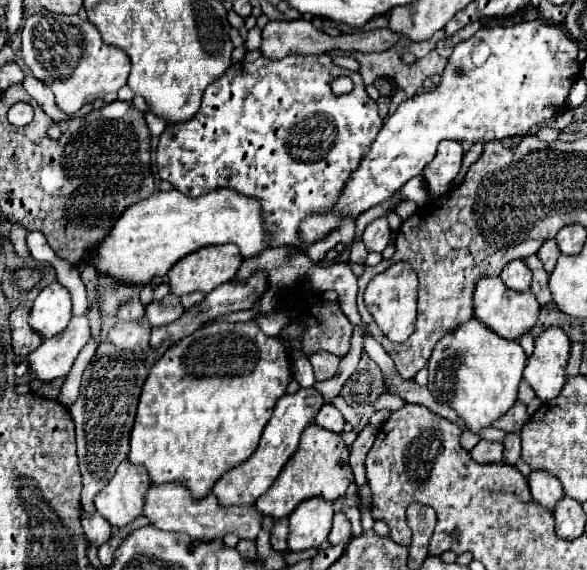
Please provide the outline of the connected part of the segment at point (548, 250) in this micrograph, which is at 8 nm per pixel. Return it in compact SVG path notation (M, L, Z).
M548 240L548 242L544 242L544 246L538 250L538 258L542 260L544 270L546 270L548 274L552 274L558 256L560 256L560 250L558 250L558 246L556 246L556 240Z

